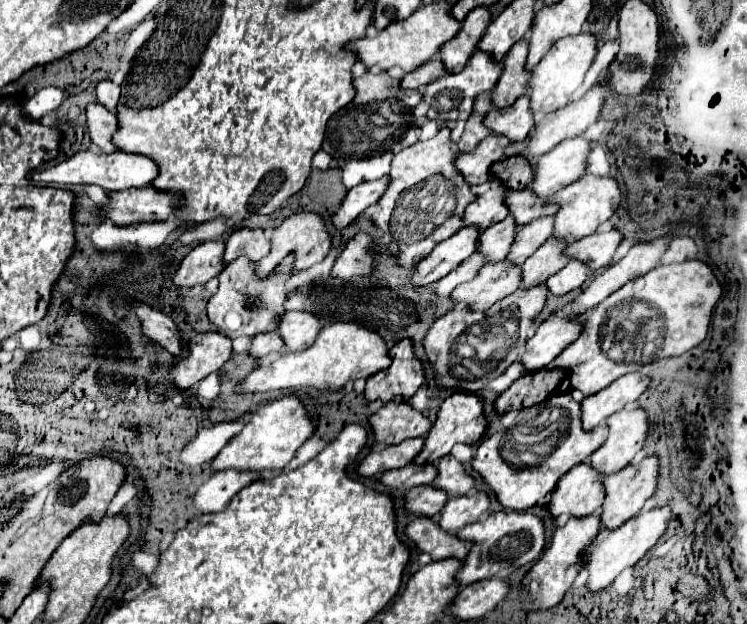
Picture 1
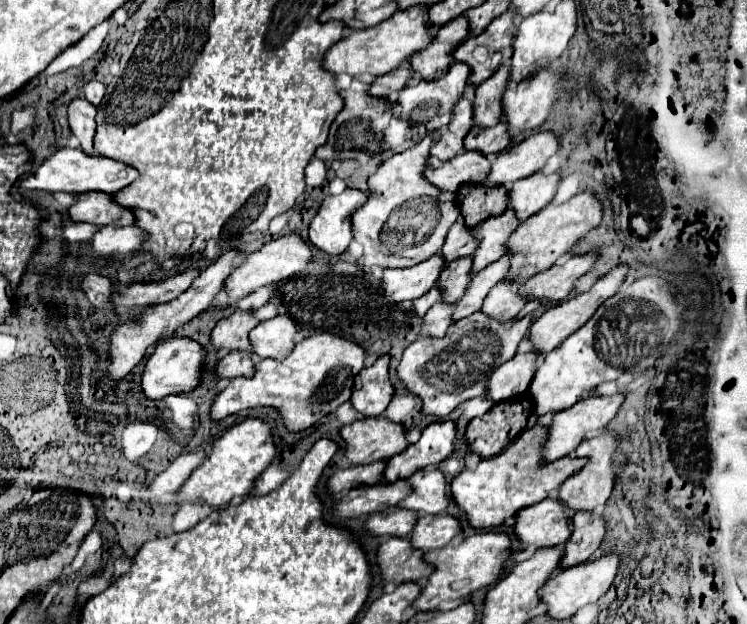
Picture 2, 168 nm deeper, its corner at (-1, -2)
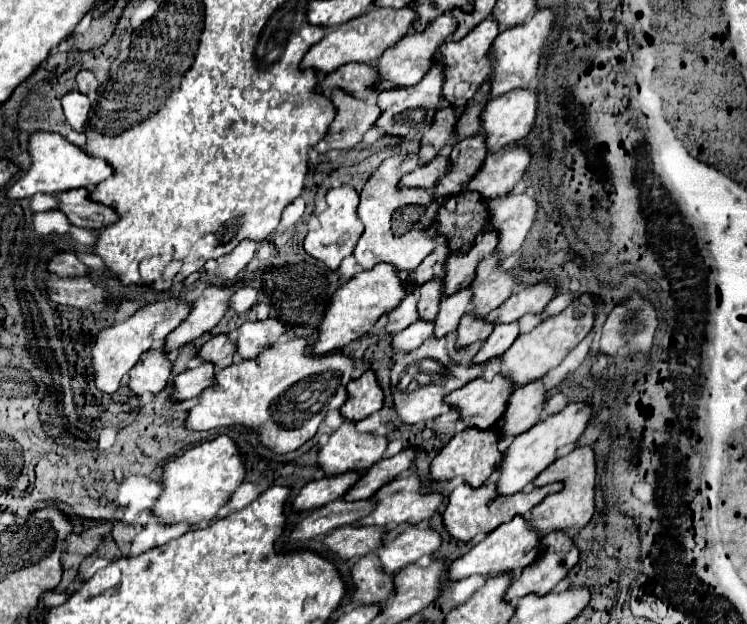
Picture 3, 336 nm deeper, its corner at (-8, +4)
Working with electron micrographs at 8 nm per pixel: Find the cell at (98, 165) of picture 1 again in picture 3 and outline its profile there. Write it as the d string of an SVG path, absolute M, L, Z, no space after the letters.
M45 130L33 132L29 136L27 152L31 156L31 166L7 190L7 194L5 194L7 198L21 200L21 198L31 198L37 192L41 192L41 194L57 194L57 192L65 192L65 190L71 190L71 188L93 188L93 186L97 186L99 182L107 180L113 174L113 168L109 164L105 164L99 158L87 156L81 148L67 142L57 132L45 132Z

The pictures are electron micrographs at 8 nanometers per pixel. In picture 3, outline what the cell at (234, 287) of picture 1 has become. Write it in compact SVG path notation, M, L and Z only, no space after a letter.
M221 334L205 342L203 348L197 352L197 358L215 364L217 368L225 368L233 362L233 354L235 354L235 342L229 340L229 336Z

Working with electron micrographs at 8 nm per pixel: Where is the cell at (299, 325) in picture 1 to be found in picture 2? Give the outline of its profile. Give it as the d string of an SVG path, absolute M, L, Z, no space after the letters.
M276 316L266 322L260 322L252 332L252 350L258 358L286 358L294 350L294 338L298 328L292 318Z

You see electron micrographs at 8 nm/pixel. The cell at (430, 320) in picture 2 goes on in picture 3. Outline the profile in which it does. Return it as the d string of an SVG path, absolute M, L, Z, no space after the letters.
M417 320L409 328L397 332L395 336L391 336L391 348L395 352L411 352L417 346L421 346L431 334L433 334L433 322Z

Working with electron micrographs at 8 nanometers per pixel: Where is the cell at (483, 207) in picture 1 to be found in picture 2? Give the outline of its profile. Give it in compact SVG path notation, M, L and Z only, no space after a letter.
M458 218L458 222L454 222L454 226L446 236L442 256L446 258L446 262L452 262L472 252L474 252L474 230L466 230L466 226L462 226L462 218Z

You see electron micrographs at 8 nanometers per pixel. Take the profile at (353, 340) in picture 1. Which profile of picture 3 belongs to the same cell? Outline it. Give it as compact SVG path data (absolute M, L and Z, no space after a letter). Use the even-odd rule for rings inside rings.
M303 338L279 340L273 346L269 346L265 352L261 352L257 358L243 360L239 364L231 364L219 370L215 374L215 384L205 388L197 404L187 410L185 428L193 432L201 432L201 430L213 430L221 426L243 426L247 430L253 430L259 436L261 446L265 446L267 450L273 450L277 454L279 450L281 454L293 452L315 436L317 426L321 424L325 412L313 414L301 428L287 430L275 424L269 406L279 396L283 396L283 392L287 392L297 384L297 394L325 396L325 404L337 404L339 408L347 398L347 384L351 382L351 372L353 372L353 362L343 354L313 356ZM271 390L281 390L281 394ZM271 430L277 432L277 440L275 436L271 440Z

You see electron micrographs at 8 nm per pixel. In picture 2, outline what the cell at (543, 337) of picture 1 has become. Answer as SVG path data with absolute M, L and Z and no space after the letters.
M518 352L512 360L498 366L490 374L488 396L494 402L520 398L530 388L530 378L534 376L538 360L540 360L538 354L530 354L530 352L520 354Z

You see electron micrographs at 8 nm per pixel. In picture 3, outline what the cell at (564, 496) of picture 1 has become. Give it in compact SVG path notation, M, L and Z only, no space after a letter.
M515 516L511 522L495 528L485 540L481 540L465 556L453 560L447 566L445 582L459 582L463 578L475 576L475 574L491 576L491 574L501 574L501 572L521 572L521 568L529 566L537 558L537 544L539 544L537 532L533 532L527 526L527 520L523 516Z

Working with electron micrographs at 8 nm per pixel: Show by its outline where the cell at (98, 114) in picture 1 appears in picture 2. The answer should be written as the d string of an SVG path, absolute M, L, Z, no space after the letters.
M84 98L70 102L68 106L68 122L72 134L80 140L80 146L88 156L98 156L94 150L94 134L96 134L96 108L90 106Z

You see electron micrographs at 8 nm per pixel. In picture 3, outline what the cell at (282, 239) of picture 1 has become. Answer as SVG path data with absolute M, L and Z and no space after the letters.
M241 284L233 286L209 286L201 292L197 300L191 304L189 316L175 328L173 334L169 334L163 342L163 350L167 354L179 350L181 346L197 340L205 332L211 332L213 326L225 316L227 302L235 294L235 290L241 288Z

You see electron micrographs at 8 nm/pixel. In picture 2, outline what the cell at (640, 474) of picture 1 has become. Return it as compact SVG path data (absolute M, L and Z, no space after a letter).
M600 512L594 514L574 514L572 516L572 536L564 546L562 566L576 566L586 562L600 546L606 536L606 518Z

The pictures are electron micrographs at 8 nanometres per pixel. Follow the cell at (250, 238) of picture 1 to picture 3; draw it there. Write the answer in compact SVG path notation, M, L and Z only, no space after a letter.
M165 300L165 302L143 306L125 322L119 322L113 328L101 330L91 350L91 368L93 368L97 390L113 394L121 386L121 380L129 374L129 370L139 362L141 354L145 354L151 348L159 348L163 340L185 320L185 316L189 314L189 308L191 306L181 300Z

